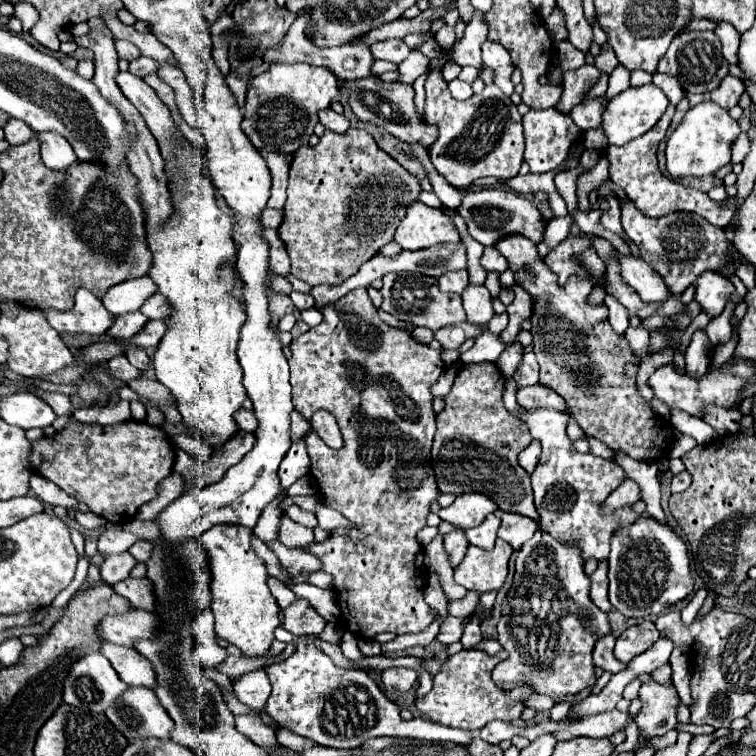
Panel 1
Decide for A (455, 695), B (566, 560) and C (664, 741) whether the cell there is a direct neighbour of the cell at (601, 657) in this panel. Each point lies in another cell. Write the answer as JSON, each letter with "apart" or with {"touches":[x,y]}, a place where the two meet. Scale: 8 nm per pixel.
{"A":"apart","B":{"touches":[594,645]},"C":"apart"}

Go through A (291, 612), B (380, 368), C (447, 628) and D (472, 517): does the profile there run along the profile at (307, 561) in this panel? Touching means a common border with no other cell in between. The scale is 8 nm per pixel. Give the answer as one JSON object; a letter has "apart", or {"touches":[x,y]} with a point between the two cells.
{"A":"apart","B":{"touches":[312,555]},"C":"apart","D":"apart"}

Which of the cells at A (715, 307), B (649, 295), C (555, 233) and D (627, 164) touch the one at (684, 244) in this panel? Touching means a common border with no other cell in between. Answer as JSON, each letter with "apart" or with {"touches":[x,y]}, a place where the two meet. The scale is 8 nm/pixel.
{"A":{"touches":[702,274]},"B":{"touches":[659,274]},"C":"apart","D":{"touches":[675,211]}}

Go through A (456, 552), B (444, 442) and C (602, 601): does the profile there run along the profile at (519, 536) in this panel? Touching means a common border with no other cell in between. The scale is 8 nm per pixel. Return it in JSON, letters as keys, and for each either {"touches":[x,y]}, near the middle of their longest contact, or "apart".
{"A":"apart","B":{"touches":[519,514]},"C":"apart"}

